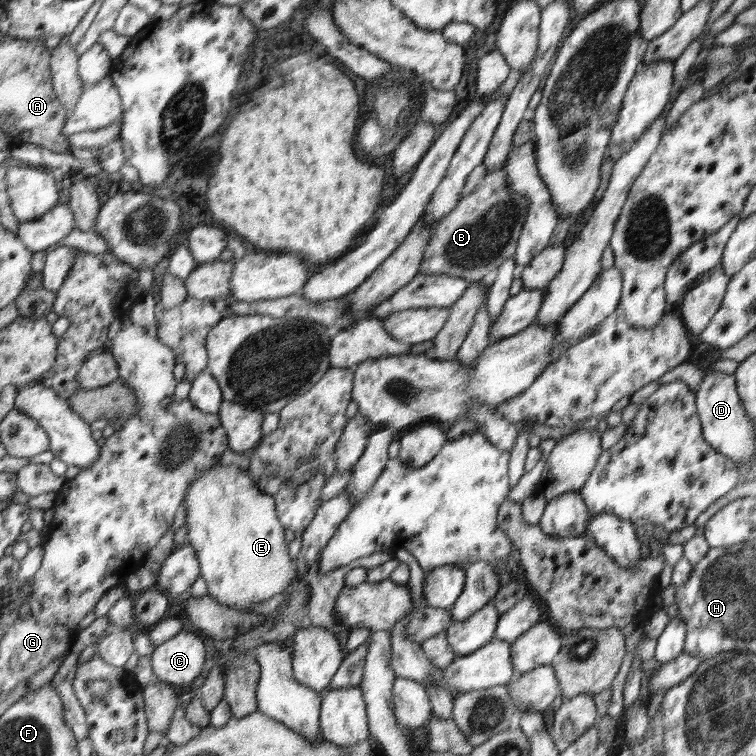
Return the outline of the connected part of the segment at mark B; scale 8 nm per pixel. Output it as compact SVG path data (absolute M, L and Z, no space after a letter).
M502 169L482 178L472 194L460 200L444 220L436 224L431 242L426 247L419 274L449 275L465 278L471 284L496 273L505 260L515 256L523 226L530 210L529 200L513 193L507 186L507 173Z

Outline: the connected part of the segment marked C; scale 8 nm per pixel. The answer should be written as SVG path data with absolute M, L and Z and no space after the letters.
M188 627L176 638L156 647L152 654L153 670L166 684L192 684L200 672L206 656L200 632Z

